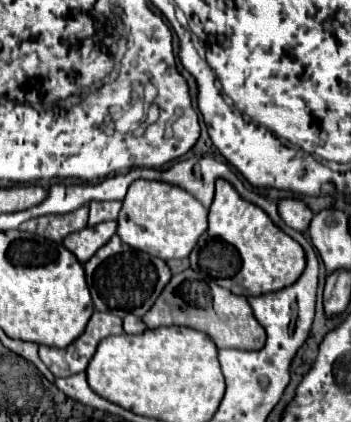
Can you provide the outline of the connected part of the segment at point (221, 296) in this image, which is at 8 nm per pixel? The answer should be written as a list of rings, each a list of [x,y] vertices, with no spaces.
[[[185,269],[171,277],[155,305],[143,317],[143,323],[147,325],[147,329],[157,329],[163,325],[185,325],[203,331],[215,341],[219,349],[235,347],[251,351],[265,345],[265,329],[253,317],[247,297],[233,295],[231,291],[221,289],[215,283],[205,283],[193,269]]]

